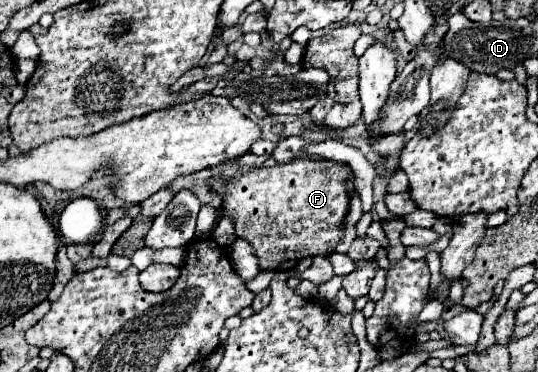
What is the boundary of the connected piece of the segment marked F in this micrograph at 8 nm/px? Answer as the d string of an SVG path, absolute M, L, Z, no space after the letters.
M297 159L285 165L275 165L269 169L253 169L241 177L209 179L209 187L221 195L223 199L223 215L233 221L235 235L247 243L251 243L255 257L259 259L259 269L267 271L289 271L305 257L315 255L331 255L337 247L337 239L341 239L341 217L345 217L345 209L349 203L347 175L351 173L349 165L337 161L311 161Z

